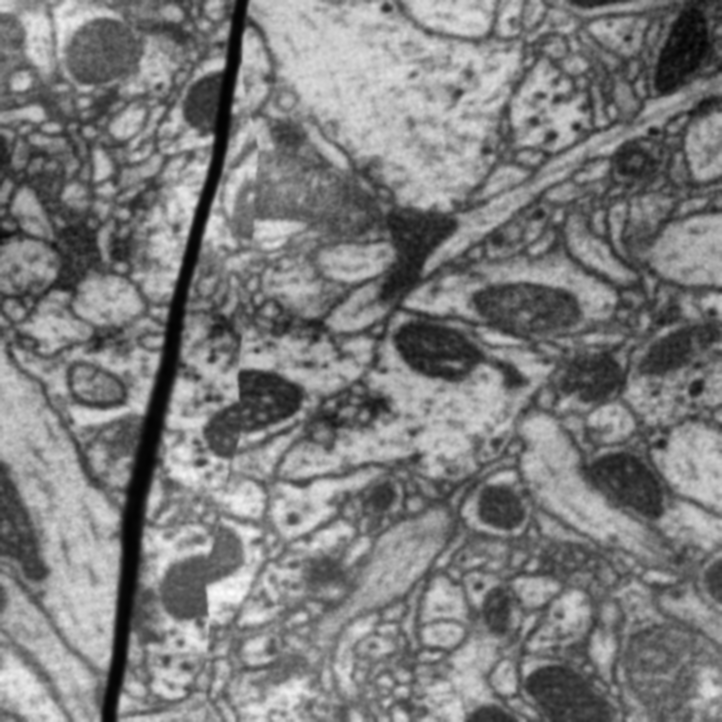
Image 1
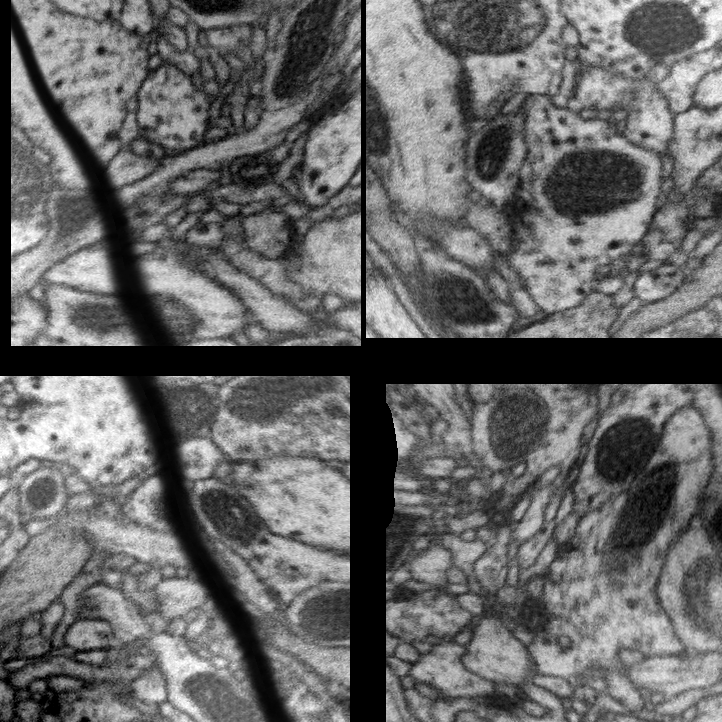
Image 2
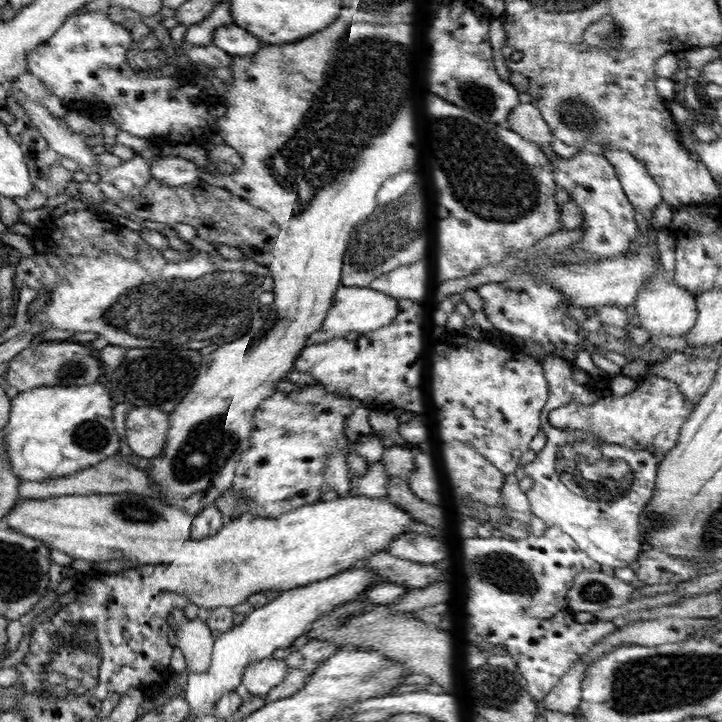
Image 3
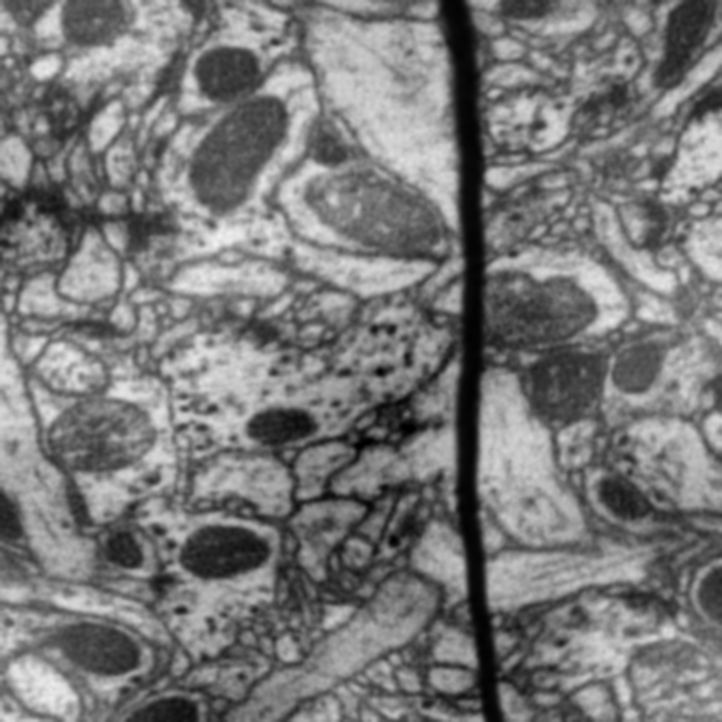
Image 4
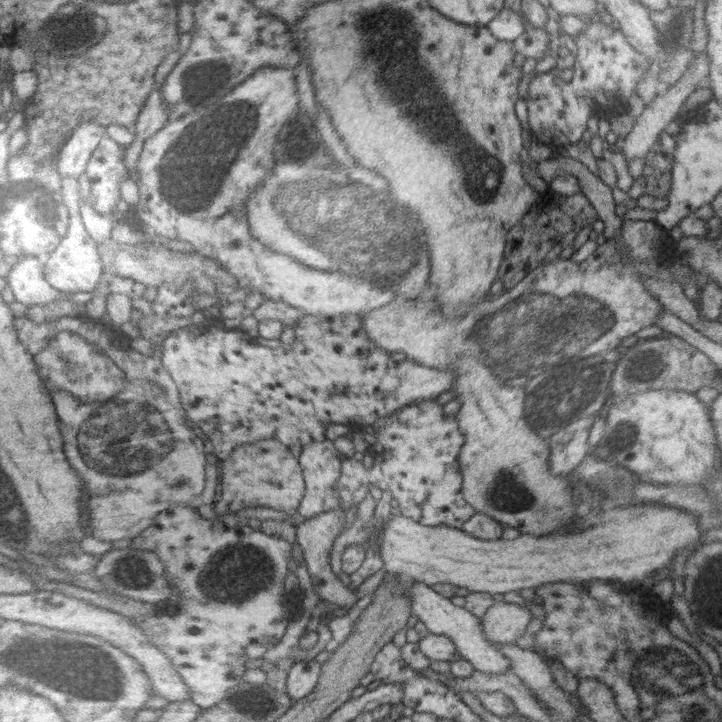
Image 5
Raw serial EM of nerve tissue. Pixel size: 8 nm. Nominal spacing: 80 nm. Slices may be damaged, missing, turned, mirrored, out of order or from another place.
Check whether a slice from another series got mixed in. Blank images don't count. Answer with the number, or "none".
none

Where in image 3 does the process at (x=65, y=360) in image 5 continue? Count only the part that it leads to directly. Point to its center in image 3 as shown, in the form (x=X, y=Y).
(x=650, y=417)

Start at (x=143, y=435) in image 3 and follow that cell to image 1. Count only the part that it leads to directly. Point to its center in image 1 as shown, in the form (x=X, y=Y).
(x=613, y=423)

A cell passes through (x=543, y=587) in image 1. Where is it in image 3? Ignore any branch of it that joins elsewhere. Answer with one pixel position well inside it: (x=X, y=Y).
(x=194, y=641)

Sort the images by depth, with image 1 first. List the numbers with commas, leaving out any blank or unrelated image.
1, 2, 4, 5, 3

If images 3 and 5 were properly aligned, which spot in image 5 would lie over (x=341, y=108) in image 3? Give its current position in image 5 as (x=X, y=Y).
(x=417, y=71)

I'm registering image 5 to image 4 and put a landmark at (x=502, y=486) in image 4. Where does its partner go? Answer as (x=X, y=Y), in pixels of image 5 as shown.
(x=499, y=494)

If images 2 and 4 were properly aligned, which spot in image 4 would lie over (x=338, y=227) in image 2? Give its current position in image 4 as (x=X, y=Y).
(x=704, y=219)

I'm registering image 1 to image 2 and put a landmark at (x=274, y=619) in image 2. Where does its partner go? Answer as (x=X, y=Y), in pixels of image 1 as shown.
(x=678, y=584)

